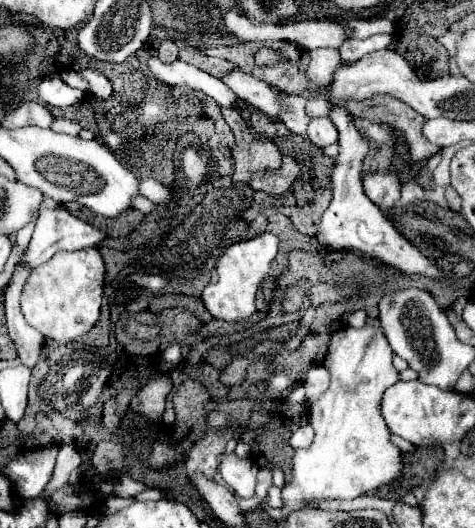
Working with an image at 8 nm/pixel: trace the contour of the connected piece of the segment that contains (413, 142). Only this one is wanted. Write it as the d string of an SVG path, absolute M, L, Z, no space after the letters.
M378 94L374 98L368 98L362 102L346 102L346 108L356 116L396 126L396 130L406 138L406 142L410 146L412 160L422 160L422 158L428 158L436 152L440 152L440 148L430 144L422 134L424 118L418 112L414 112L410 106L402 104L402 100L398 100L398 98Z

